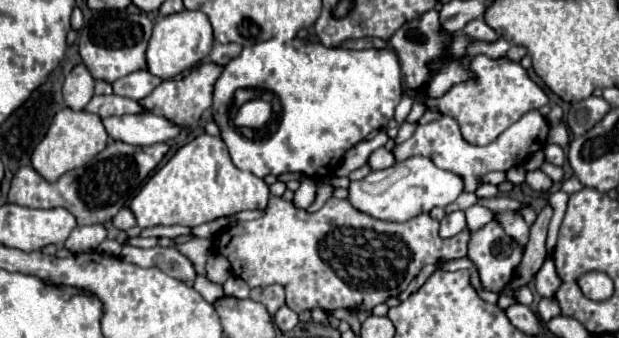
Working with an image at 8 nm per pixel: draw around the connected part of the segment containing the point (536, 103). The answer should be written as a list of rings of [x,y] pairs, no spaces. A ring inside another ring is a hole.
[[[476,55],[472,59],[472,71],[476,71],[478,81],[466,81],[454,85],[442,99],[428,99],[428,109],[452,115],[462,129],[462,135],[472,145],[492,143],[504,129],[508,129],[516,119],[532,109],[540,109],[548,103],[546,93],[528,77],[520,63],[508,59],[490,59],[486,55]]]

